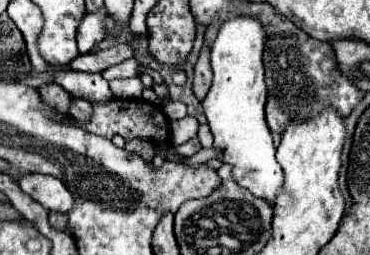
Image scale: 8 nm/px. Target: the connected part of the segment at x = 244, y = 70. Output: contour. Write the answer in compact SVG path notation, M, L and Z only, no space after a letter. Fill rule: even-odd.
M236 17L226 21L214 47L210 51L210 61L214 69L214 83L206 99L202 101L204 113L208 117L210 131L214 135L214 149L222 151L222 163L232 165L234 181L248 189L252 195L266 199L270 205L276 203L276 195L282 187L284 173L276 161L276 147L272 133L264 119L266 105L266 83L264 83L264 29L252 17Z

